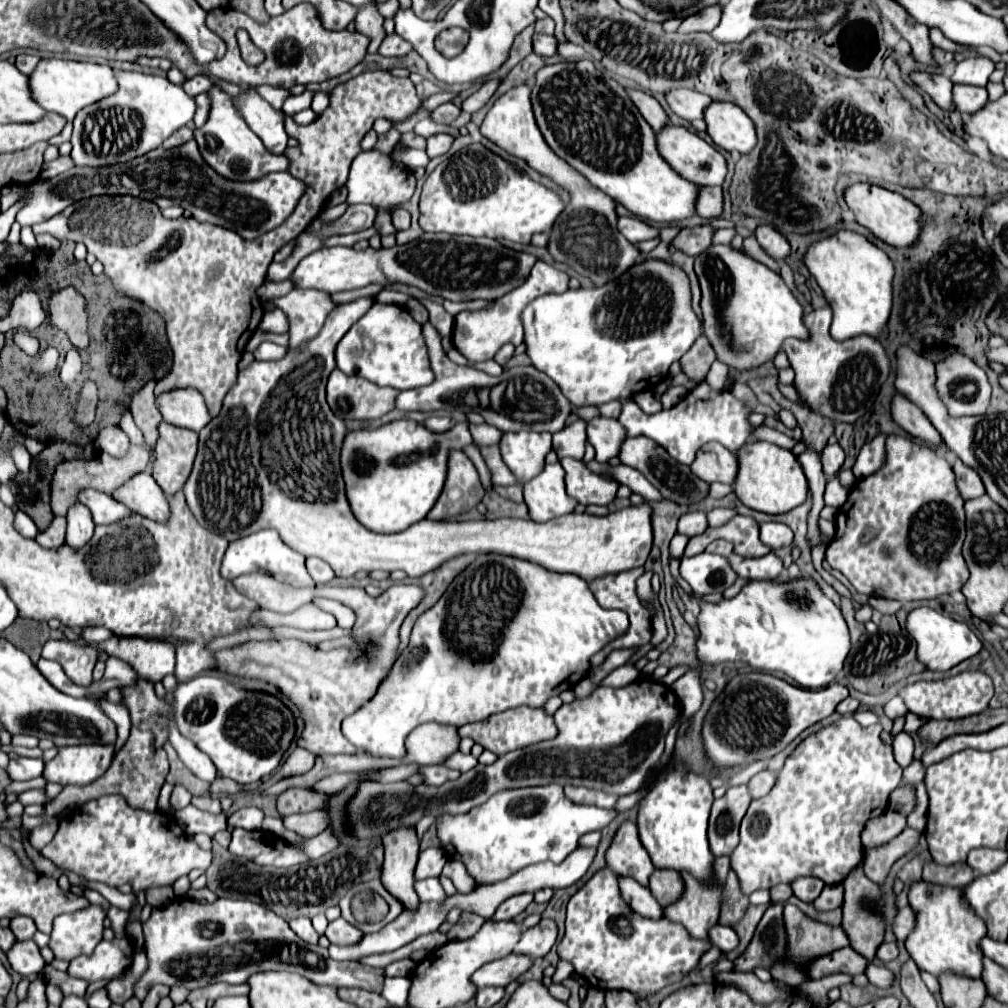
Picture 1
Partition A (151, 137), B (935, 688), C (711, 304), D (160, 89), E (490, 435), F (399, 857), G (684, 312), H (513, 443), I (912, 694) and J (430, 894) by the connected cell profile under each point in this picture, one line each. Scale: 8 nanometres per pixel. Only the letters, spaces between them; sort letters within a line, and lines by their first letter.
A D
B I
C
E
F
G
H
J

